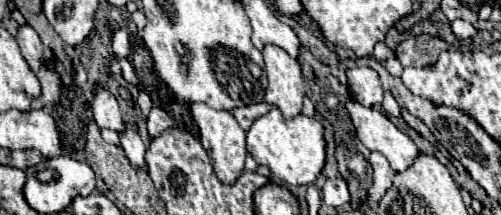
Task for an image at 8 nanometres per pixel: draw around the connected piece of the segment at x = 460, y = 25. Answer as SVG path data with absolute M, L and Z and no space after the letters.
M465 19L453 21L453 23L451 23L451 29L453 29L453 33L455 33L459 39L469 39L469 37L473 37L473 35L477 33L477 29L475 29L469 21L465 21Z

